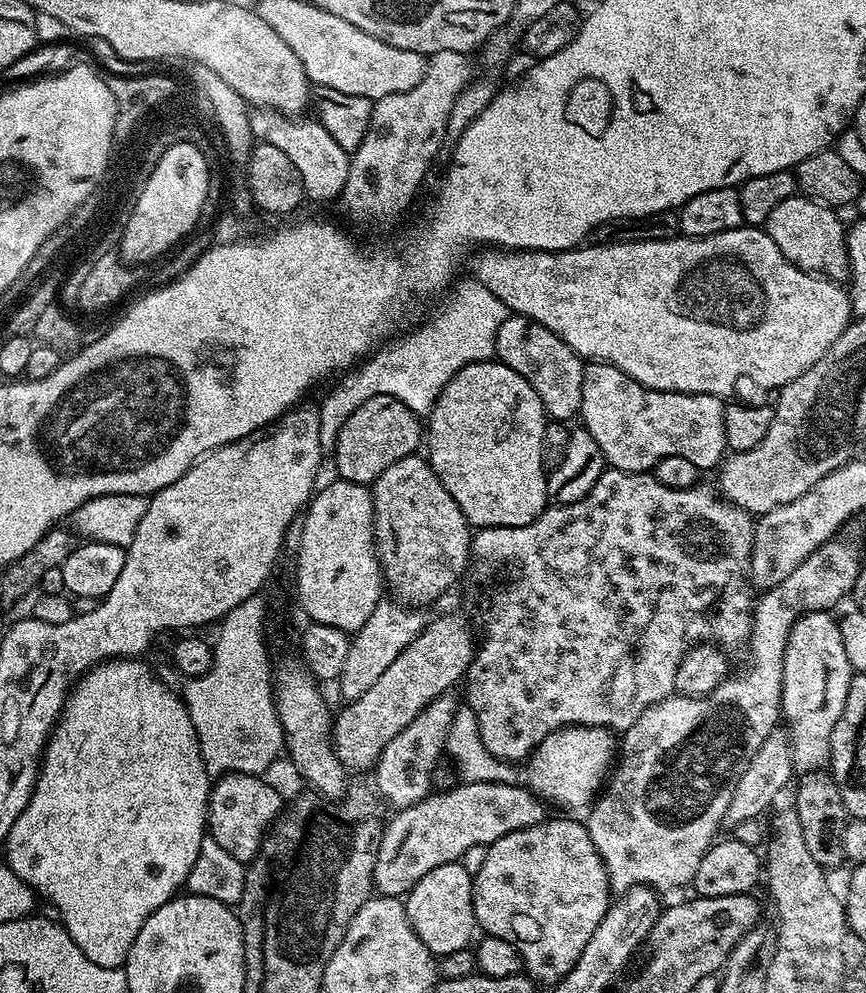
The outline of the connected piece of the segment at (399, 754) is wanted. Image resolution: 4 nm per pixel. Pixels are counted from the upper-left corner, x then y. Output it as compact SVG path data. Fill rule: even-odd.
M447 692L434 702L428 703L405 730L400 730L387 743L386 749L379 756L373 773L373 785L380 798L390 806L392 804L393 809L408 808L431 793L432 774L440 756L443 757L445 753L449 730L458 705L458 700L452 695L454 694Z

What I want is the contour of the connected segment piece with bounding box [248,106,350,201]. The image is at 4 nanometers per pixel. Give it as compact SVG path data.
M256 106L248 113L250 130L257 141L278 146L294 166L298 166L298 174L302 174L304 195L311 200L335 201L346 186L350 153L342 150L334 138L330 138L330 130L326 130L315 119L289 118L283 112L275 112L273 108Z

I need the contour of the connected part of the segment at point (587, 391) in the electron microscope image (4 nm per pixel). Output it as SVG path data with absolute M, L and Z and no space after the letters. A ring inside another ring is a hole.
M597 363L597 364L596 364L596 365L595 365L595 366L592 366L592 367L589 367L589 368L588 368L588 369L587 369L587 371L585 371L585 373L584 373L584 377L583 377L583 378L582 378L582 406L581 406L581 407L580 407L580 415L579 415L579 419L580 419L580 420L581 420L581 421L582 421L582 426L583 426L583 428L584 428L584 429L585 429L585 430L587 430L587 431L588 431L588 433L590 433L590 435L591 435L591 436L593 436L593 438L594 438L594 442L598 442L598 447L600 447L600 448L601 448L601 449L602 449L602 454L603 454L603 455L604 455L604 459L605 459L605 461L607 461L607 463L608 463L608 464L609 464L609 465L611 465L611 467L613 467L613 468L616 468L616 469L618 469L618 470L619 470L619 471L620 471L620 472L646 472L646 473L651 473L651 472L652 472L652 471L653 471L653 468L654 468L654 464L653 464L653 461L658 461L658 460L661 460L661 459L662 459L662 458L670 458L670 457L671 457L671 456L677 456L677 457L678 457L678 458L686 458L686 459L687 459L687 460L689 460L689 462L694 462L694 466L698 466L698 467L699 467L699 468L701 468L701 469L702 469L702 470L708 470L708 468L712 468L712 467L713 467L713 468L712 468L712 469L715 469L715 468L716 468L716 467L717 467L717 465L719 465L719 464L720 464L720 463L721 463L721 461L723 461L723 460L724 460L724 459L725 459L725 456L726 456L726 426L725 426L725 425L724 425L724 409L725 409L725 407L726 407L726 404L725 404L725 401L724 401L724 400L723 400L723 399L721 399L721 397L718 397L718 396L711 396L711 395L710 395L710 394L690 394L690 393L689 393L689 392L663 392L663 391L662 391L662 390L654 390L654 389L653 389L653 388L647 388L647 387L646 387L646 386L642 386L642 385L641 385L641 384L640 384L640 383L638 383L638 381L636 381L636 380L635 380L635 379L634 379L634 378L630 378L630 377L629 377L629 376L627 376L627 374L626 374L626 373L624 373L624 372L623 372L623 371L622 371L622 370L618 370L618 369L617 369L617 368L615 368L615 367L614 367L614 366L610 366L610 365L609 365L609 364L601 364L601 363ZM639 440L640 440L640 448L641 448L641 450L642 450L642 451L644 451L644 452L648 452L648 451L650 451L650 450L651 450L651 448L652 448L652 457L651 457L651 459L652 459L652 460L653 460L653 461L652 461L652 460L651 460L651 459L650 459L650 460L649 460L649 461L648 461L648 460L644 460L644 461L640 461L640 460L624 460L624 455L626 455L626 454L627 454L627 452L628 452L628 448L632 448L632 447L634 447L634 446L635 446L635 444L636 444L636 443L638 443L638 442L639 442Z

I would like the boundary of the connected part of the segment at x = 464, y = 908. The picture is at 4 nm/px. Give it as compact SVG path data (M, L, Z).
M457 862L443 864L430 870L430 874L426 874L408 892L404 900L408 921L414 934L422 938L422 942L432 951L433 956L441 958L469 947L473 943L472 935L478 932L472 905L473 883L474 876L468 873L460 862Z

